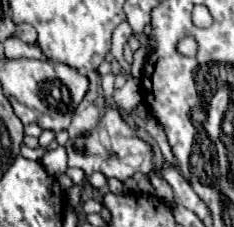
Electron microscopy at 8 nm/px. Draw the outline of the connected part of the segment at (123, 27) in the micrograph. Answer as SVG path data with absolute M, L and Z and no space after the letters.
M121 22L115 30L113 30L113 40L111 40L111 54L115 56L115 60L123 66L123 68L127 68L127 62L123 60L123 46L127 44L127 38L129 38L129 34L131 34L133 30L131 30L131 26L129 26L129 22Z

